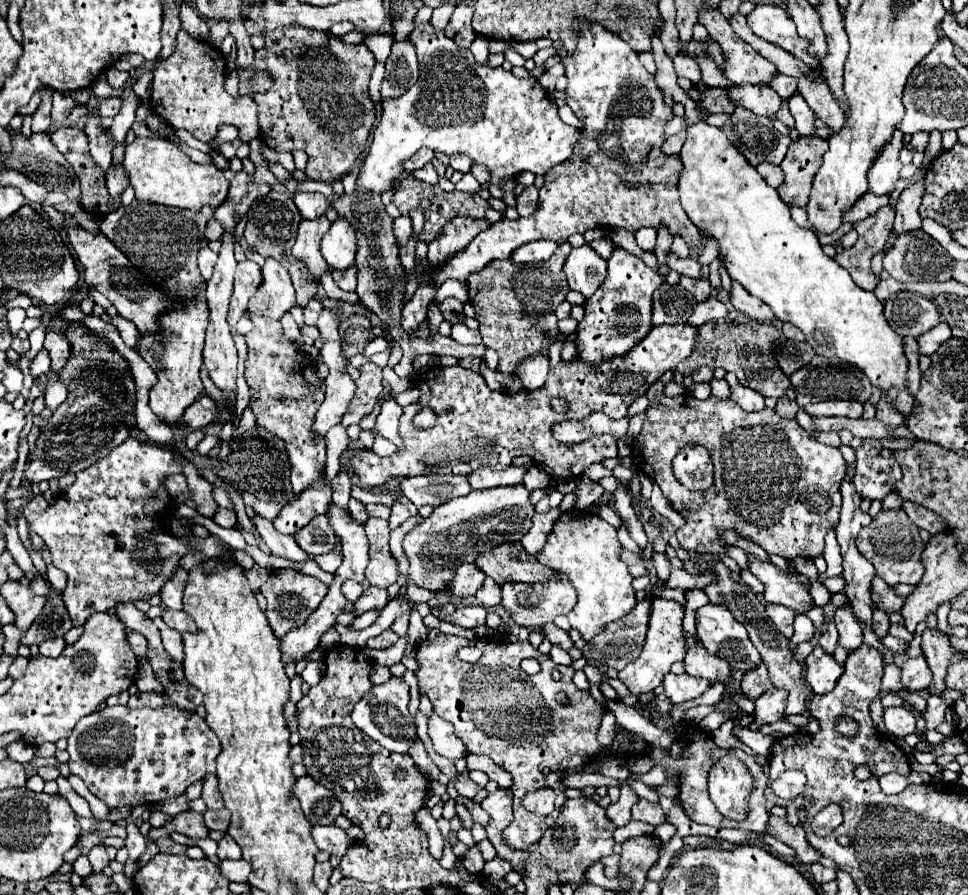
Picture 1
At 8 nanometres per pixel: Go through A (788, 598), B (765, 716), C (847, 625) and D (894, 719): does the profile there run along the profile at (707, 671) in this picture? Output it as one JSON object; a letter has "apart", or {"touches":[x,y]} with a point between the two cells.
{"A":"apart","B":"apart","C":"apart","D":"apart"}

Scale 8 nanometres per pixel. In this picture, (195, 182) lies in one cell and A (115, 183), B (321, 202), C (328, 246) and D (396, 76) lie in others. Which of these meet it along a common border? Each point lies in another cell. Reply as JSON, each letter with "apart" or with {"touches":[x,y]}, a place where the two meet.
{"A":{"touches":[125,173]},"B":"apart","C":"apart","D":"apart"}

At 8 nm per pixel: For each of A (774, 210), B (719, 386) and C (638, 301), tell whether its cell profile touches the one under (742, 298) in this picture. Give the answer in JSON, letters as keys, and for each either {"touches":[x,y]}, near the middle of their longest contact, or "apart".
{"A":{"touches":[758,298]},"B":"apart","C":"apart"}

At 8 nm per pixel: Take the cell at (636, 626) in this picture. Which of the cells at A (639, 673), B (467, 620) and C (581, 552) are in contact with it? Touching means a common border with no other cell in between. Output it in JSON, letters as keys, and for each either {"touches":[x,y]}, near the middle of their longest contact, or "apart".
{"A":{"touches":[644,639]},"B":"apart","C":{"touches":[612,622]}}

